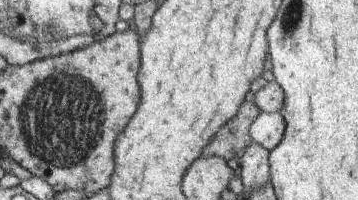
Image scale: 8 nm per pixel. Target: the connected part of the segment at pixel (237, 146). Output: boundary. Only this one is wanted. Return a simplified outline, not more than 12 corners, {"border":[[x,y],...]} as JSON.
{"border":[[245,100],[218,131],[202,156],[227,160],[252,143],[249,127],[261,112]]}

